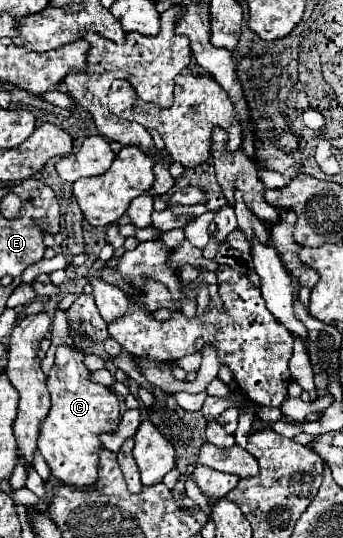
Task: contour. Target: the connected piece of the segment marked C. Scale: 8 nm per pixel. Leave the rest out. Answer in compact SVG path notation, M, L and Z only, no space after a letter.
M57 348L55 366L47 378L51 410L49 416L43 420L39 434L39 452L51 468L51 474L59 482L77 490L97 484L97 454L103 450L99 436L113 434L121 418L119 398L111 388L99 386L89 380L89 370L85 368L83 358L85 352L79 348Z

